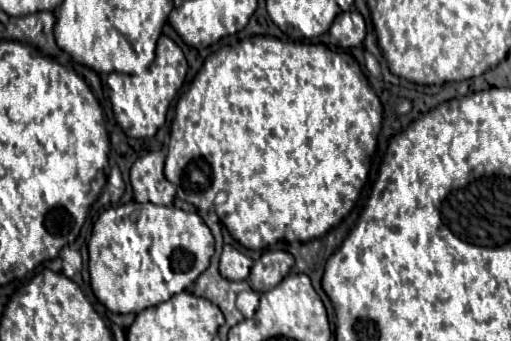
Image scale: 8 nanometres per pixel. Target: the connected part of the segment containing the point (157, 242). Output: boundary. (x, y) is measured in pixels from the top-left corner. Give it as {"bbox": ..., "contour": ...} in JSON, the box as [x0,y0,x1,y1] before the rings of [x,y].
{"bbox":[89,203,213,313],"contour":[[[153,203],[120,204],[99,215],[89,239],[89,277],[95,297],[113,313],[141,313],[147,307],[169,301],[175,293],[191,289],[195,279],[207,269],[213,255],[213,235],[197,213],[177,207],[157,207]]]}

